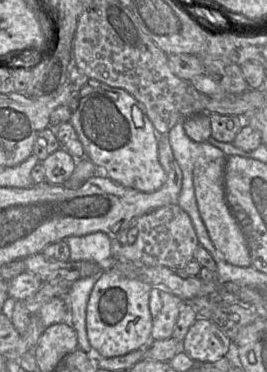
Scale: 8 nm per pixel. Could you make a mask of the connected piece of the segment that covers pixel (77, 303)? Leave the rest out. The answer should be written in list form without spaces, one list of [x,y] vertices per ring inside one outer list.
[[[91,276],[73,282],[64,297],[53,298],[38,311],[45,327],[56,323],[68,323],[77,334],[78,348],[94,355],[86,330],[86,308],[89,295],[99,276]]]

